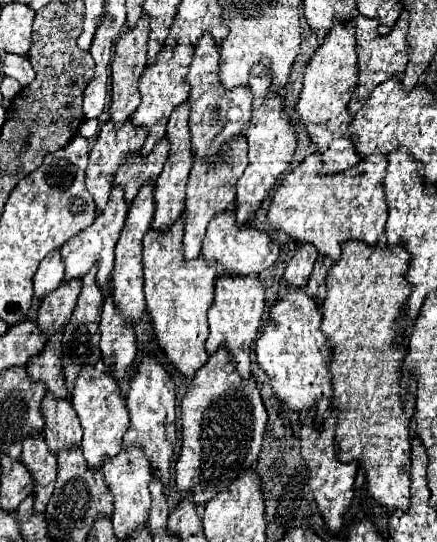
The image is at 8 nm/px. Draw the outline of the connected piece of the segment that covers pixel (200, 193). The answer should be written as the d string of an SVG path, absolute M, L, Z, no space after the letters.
M245 136L237 138L237 142L229 142L225 146L225 152L219 160L215 160L213 166L207 166L205 160L193 162L189 182L187 182L187 198L185 198L185 210L183 210L183 220L185 220L185 234L183 234L183 256L185 260L193 260L201 252L201 242L207 230L207 224L227 208L235 206L235 182L243 174L247 166L247 140Z

